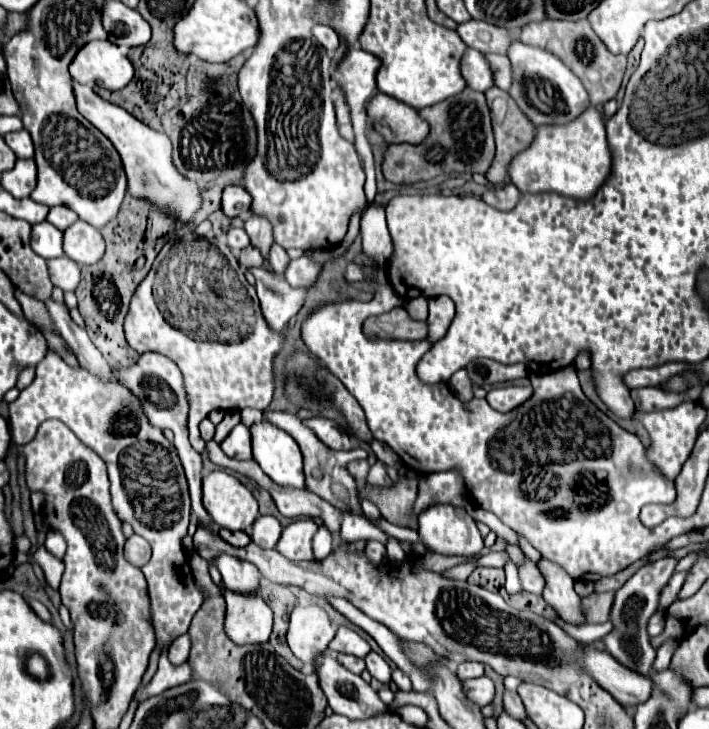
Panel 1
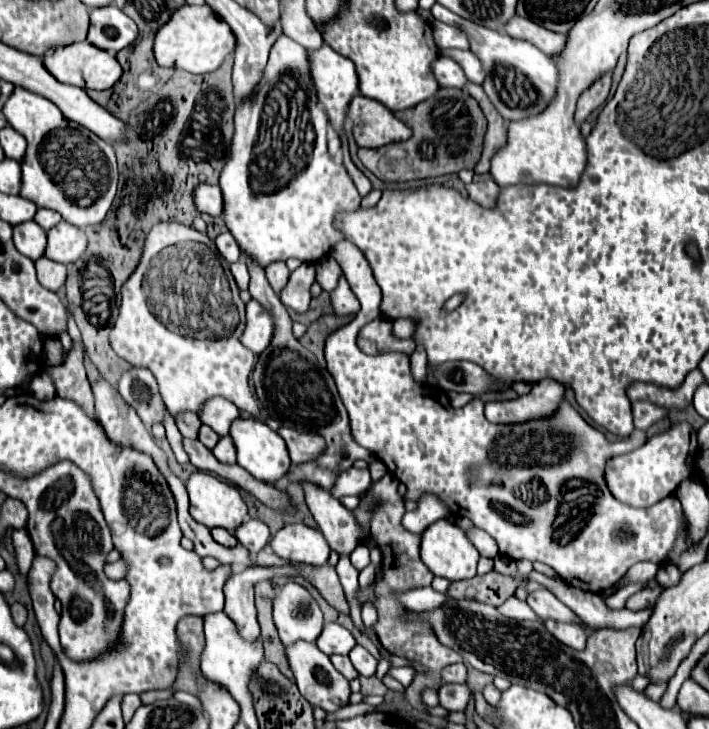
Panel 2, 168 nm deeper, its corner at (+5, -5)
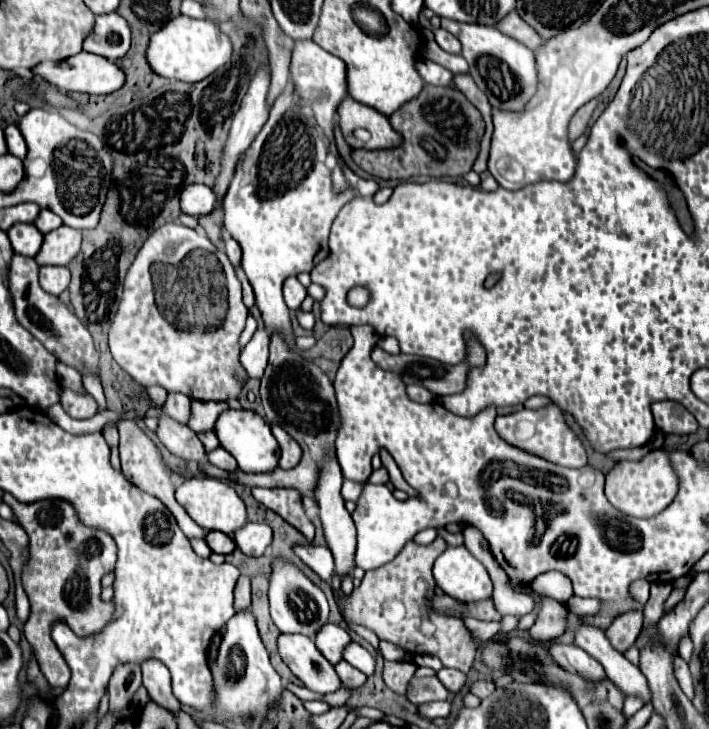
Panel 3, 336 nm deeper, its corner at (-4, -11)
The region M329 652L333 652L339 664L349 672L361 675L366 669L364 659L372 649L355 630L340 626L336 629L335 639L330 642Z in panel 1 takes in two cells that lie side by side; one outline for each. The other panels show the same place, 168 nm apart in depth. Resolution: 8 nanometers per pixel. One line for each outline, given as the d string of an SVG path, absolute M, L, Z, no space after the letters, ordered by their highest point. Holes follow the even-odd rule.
M340 626L336 629L336 636L331 640L329 652L333 654L348 654L360 659L366 659L369 652L372 652L371 646L359 633L346 626Z
M340 653L335 654L335 657L339 664L342 664L345 668L347 668L347 670L349 670L349 672L353 674L361 675L361 672L366 669L364 659Z

